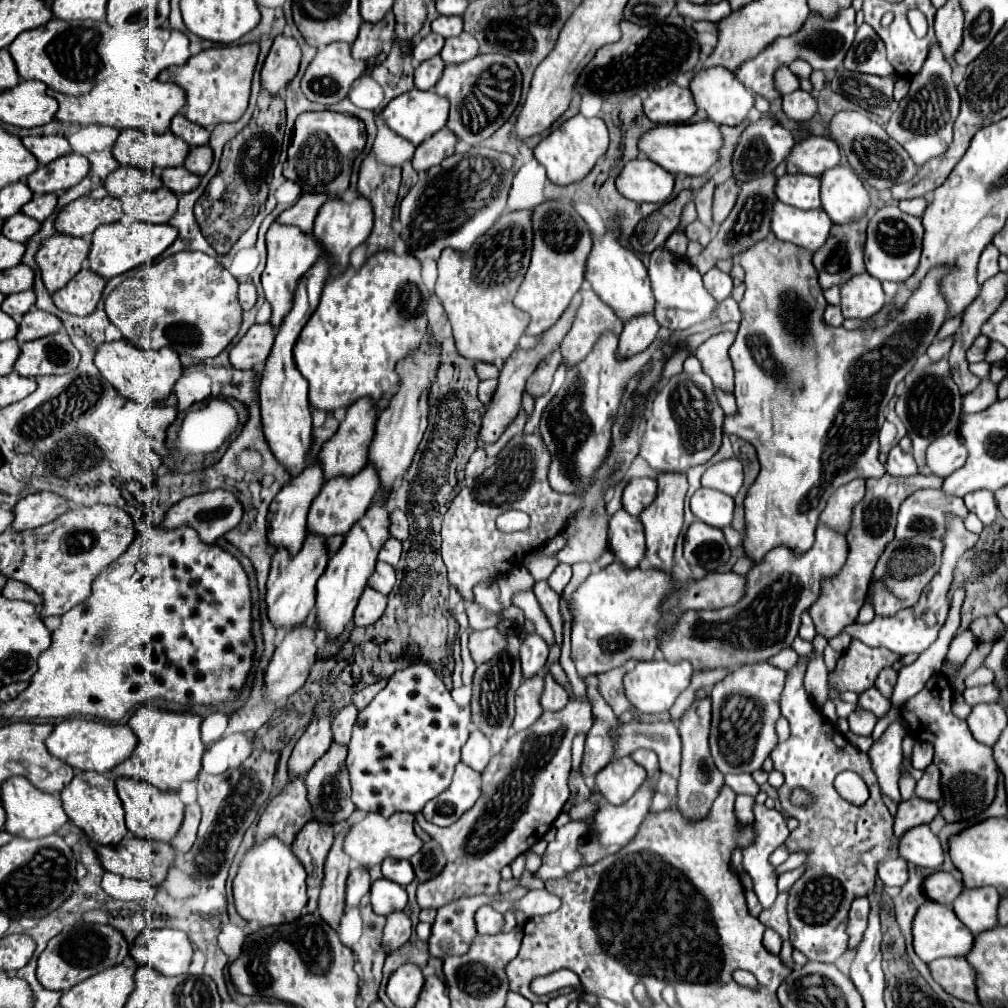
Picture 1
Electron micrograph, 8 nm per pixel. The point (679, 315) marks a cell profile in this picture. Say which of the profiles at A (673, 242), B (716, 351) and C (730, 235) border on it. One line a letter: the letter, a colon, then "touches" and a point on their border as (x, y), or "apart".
A: touches (671, 253)
B: apart
C: touches (697, 269)

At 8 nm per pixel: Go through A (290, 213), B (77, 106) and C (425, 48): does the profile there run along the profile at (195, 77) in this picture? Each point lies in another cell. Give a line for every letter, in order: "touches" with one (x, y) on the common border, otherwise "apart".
A: apart
B: touches (179, 87)
C: apart

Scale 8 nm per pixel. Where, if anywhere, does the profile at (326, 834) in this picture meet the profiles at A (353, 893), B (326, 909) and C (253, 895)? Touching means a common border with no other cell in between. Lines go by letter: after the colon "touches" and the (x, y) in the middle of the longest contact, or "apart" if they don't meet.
A: apart
B: touches (325, 860)
C: touches (300, 864)

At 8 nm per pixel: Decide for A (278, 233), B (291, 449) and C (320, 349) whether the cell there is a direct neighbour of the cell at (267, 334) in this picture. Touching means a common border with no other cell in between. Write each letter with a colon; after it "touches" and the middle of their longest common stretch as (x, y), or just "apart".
A: touches (272, 327)
B: touches (271, 347)
C: apart

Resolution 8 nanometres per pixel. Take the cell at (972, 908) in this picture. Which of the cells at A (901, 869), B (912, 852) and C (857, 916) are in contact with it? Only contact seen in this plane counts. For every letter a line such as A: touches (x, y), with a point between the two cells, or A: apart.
A: apart
B: apart
C: apart

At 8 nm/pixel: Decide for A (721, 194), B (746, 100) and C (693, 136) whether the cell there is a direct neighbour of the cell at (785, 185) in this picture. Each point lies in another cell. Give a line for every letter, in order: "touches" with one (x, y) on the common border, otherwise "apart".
A: apart
B: apart
C: apart

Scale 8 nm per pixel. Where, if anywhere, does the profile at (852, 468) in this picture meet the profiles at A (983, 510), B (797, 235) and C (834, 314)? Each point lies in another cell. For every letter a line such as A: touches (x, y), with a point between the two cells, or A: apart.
A: apart
B: touches (792, 244)
C: touches (825, 320)

